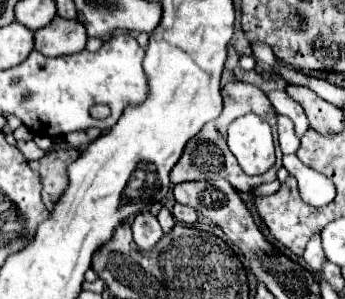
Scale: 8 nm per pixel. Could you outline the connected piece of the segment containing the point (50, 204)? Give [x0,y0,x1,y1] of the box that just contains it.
[30,148,78,210]

